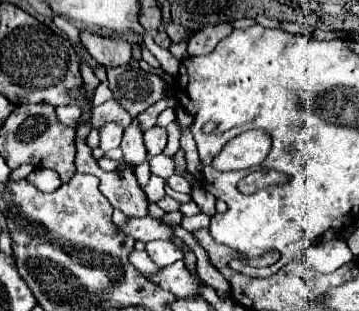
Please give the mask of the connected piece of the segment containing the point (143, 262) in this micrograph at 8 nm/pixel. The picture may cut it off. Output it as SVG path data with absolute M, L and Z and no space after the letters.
M133 250L133 252L129 254L129 262L131 262L139 272L143 272L145 276L151 274L151 272L155 272L155 270L159 270L159 268L153 264L153 260L149 260L149 254L147 254L145 250L143 250L143 252Z

